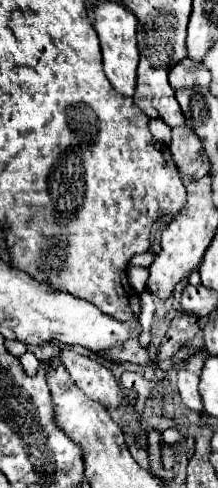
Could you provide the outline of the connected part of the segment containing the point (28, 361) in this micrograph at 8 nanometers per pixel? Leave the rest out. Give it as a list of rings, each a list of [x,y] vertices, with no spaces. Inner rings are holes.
[[[25,353],[19,361],[21,361],[23,371],[25,371],[25,373],[29,373],[29,377],[33,377],[33,375],[35,375],[35,371],[39,371],[39,361],[37,361],[37,357],[35,357],[33,353]]]

